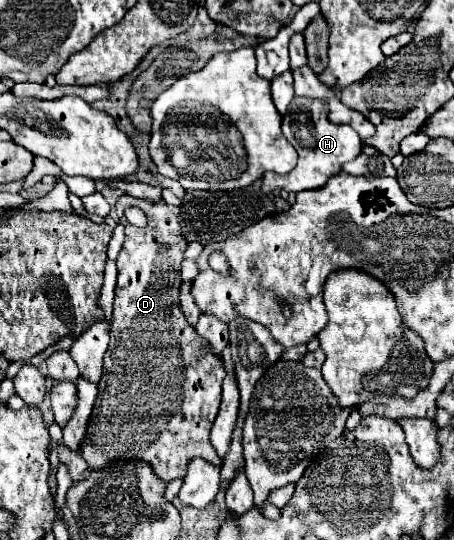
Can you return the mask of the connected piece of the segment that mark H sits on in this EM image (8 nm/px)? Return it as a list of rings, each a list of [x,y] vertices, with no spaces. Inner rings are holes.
[[[296,97],[294,103],[290,103],[286,115],[282,117],[282,133],[294,145],[294,149],[298,153],[298,163],[286,175],[268,173],[270,177],[262,177],[262,191],[266,191],[266,195],[274,193],[274,189],[284,189],[288,193],[290,191],[300,193],[304,189],[322,187],[328,177],[332,177],[334,173],[340,171],[342,163],[356,159],[360,153],[360,147],[362,147],[358,133],[350,125],[332,123],[328,119],[326,103],[322,103],[320,99],[304,101],[302,97]]]

